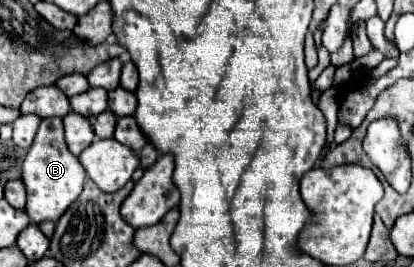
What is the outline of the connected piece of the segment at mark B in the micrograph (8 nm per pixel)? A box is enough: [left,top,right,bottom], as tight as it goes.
[23,118,85,224]

